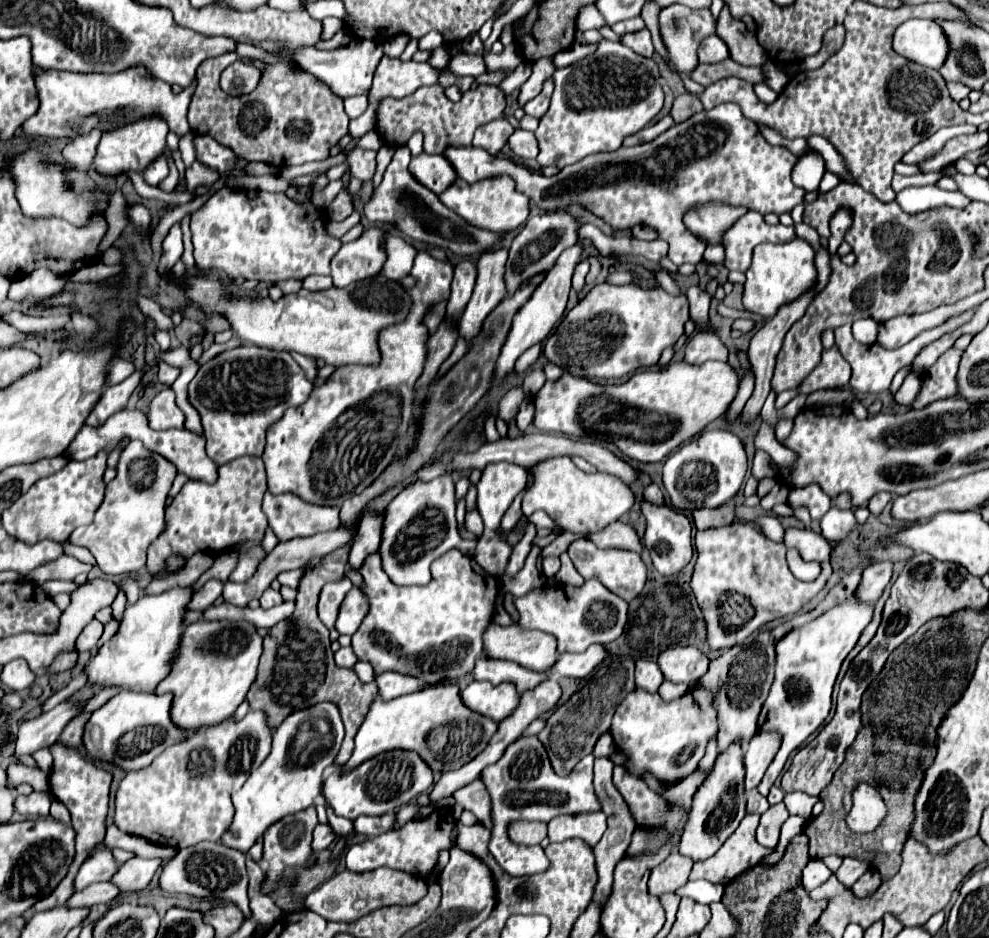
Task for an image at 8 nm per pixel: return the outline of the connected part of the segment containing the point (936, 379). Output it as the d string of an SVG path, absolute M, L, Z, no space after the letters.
M949 348L945 354L941 354L939 360L923 374L921 390L917 398L909 404L909 408L919 410L919 408L933 404L935 400L957 396L959 388L957 388L955 376L957 376L961 356L963 356L963 350L959 348Z

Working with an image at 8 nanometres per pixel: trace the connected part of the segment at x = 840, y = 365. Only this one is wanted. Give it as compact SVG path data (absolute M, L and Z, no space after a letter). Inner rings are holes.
M837 346L823 350L819 364L813 372L799 384L799 394L811 394L821 388L835 388L847 386L851 378L851 366L845 364L843 356L837 352Z

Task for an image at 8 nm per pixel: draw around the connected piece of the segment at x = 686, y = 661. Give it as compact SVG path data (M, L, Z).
M675 646L659 654L657 664L669 682L693 684L709 666L709 658L695 646Z

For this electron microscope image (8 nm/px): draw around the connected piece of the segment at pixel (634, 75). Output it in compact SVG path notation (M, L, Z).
M603 40L595 54L587 56L585 60L577 62L575 66L559 68L553 72L553 96L551 96L551 106L547 114L541 118L539 128L535 132L535 138L539 142L539 156L537 162L541 166L557 166L565 168L569 164L575 164L583 160L589 154L599 154L599 152L613 152L621 146L625 136L631 136L639 130L643 130L663 108L663 90L659 84L659 70L657 64L651 58L643 58L623 44Z

